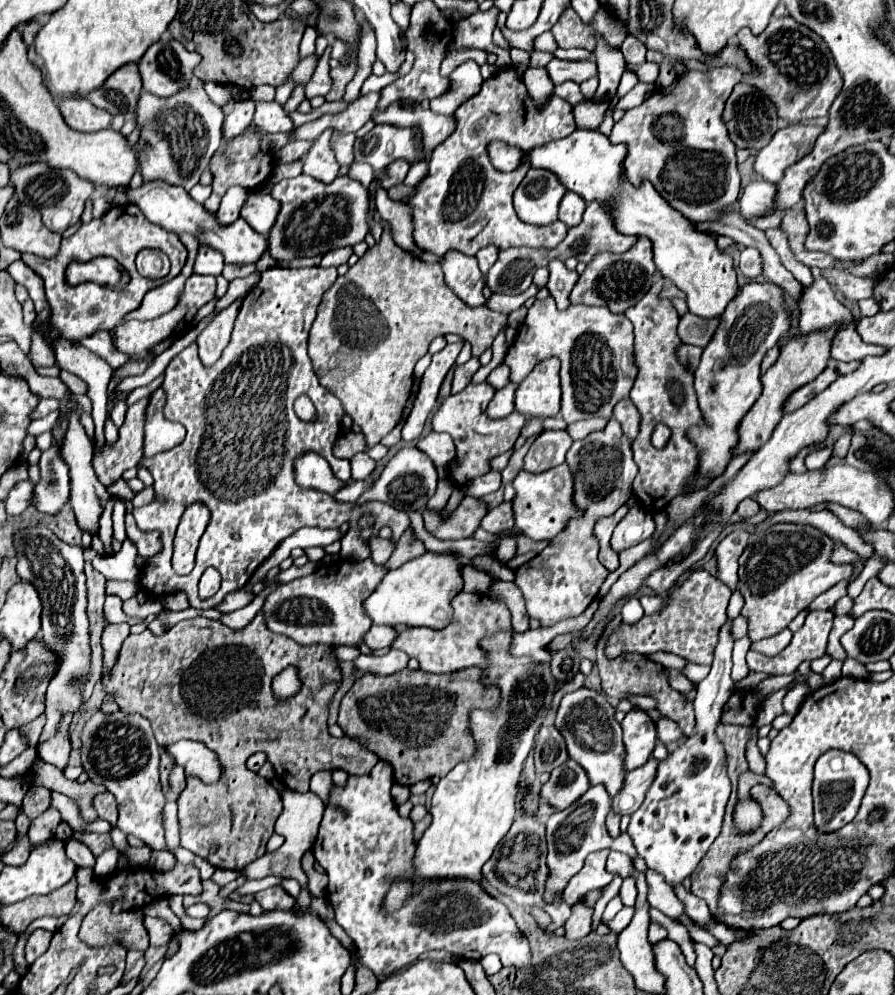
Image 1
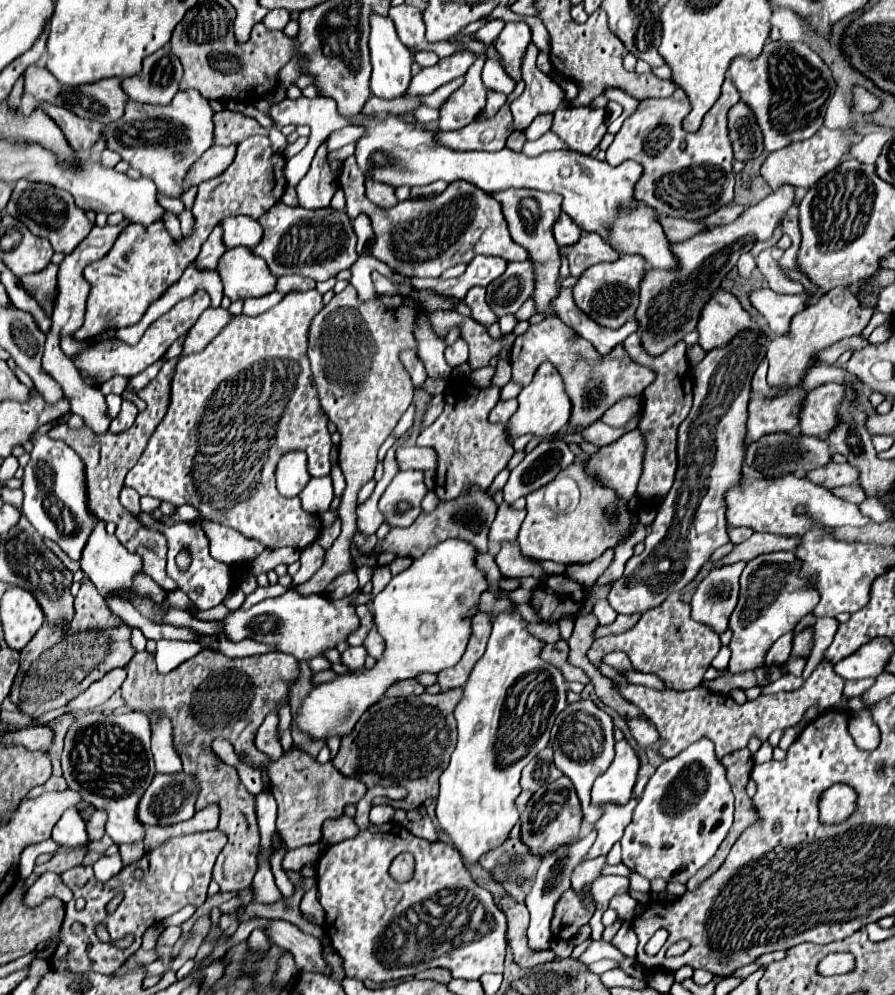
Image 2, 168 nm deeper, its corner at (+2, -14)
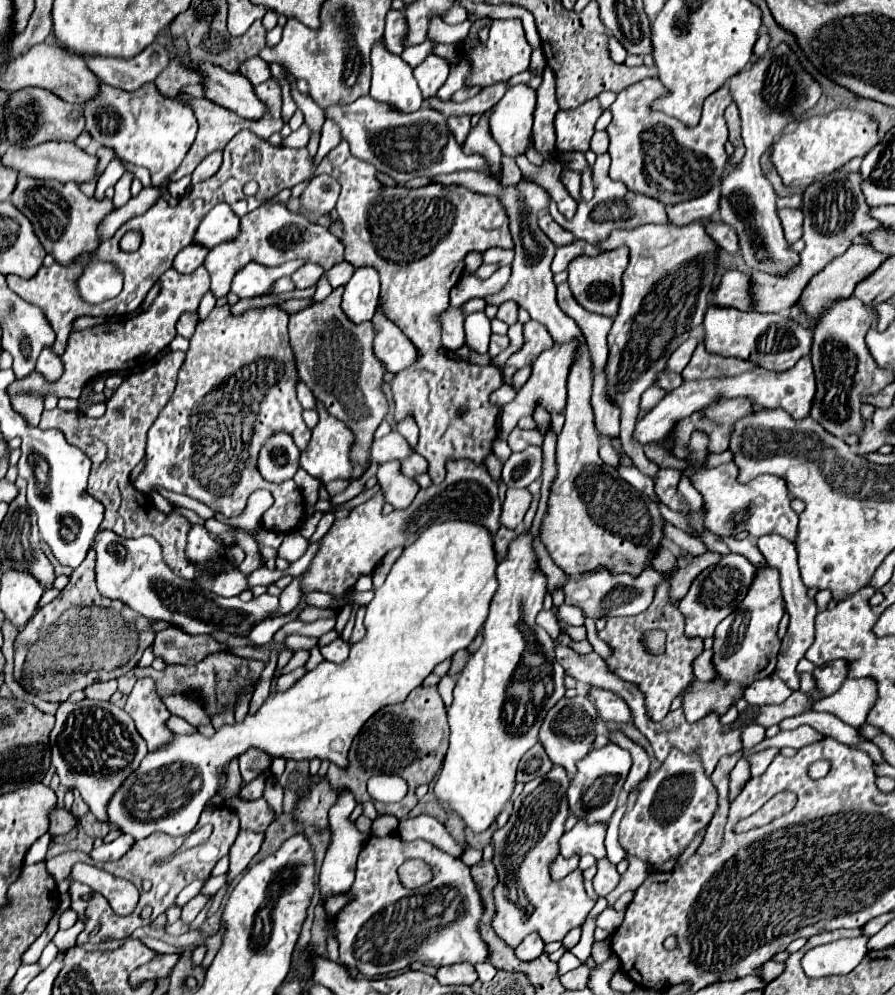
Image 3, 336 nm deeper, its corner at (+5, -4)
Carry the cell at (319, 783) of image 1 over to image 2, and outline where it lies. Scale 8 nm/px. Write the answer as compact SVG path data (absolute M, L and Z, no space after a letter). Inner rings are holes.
M344 816L340 820L332 820L324 824L324 836L322 836L322 844L324 846L332 846L338 844L342 840L354 838L359 832L356 822L353 818Z

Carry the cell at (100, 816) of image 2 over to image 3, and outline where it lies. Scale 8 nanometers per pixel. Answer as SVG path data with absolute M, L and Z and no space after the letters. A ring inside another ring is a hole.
M53 808L49 818L51 818L51 826L49 826L51 836L67 834L77 826L77 818L69 810L63 810L63 808Z

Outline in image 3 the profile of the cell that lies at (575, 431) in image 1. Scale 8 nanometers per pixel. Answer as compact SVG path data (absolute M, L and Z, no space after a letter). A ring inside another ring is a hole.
M653 384L653 388L647 388L647 392L641 396L641 404L639 410L649 410L653 408L667 392L661 392L661 388L657 388L657 384Z

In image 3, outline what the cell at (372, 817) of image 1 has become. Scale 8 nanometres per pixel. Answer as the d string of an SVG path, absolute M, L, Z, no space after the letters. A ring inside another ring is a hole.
M391 832L383 838L371 836L357 858L357 872L355 882L343 896L351 896L351 902L337 914L335 930L339 940L339 960L349 962L349 968L357 968L365 978L397 972L409 968L415 960L427 966L449 966L461 960L477 964L489 960L489 946L481 940L479 924L481 916L485 914L485 906L481 894L477 892L473 878L469 874L469 866L463 864L459 858L435 848L431 842L425 840L403 840L397 832ZM407 858L421 858L425 864L433 868L433 880L421 888L409 890L397 878L397 868Z

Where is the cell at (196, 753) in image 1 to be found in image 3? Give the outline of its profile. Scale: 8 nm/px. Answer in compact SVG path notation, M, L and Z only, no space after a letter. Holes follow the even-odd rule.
M151 678L137 680L133 692L127 698L125 712L135 720L135 726L143 740L147 742L149 752L161 748L161 744L169 744L173 740L173 732L165 728L171 712L163 704L163 700L155 692L155 684Z

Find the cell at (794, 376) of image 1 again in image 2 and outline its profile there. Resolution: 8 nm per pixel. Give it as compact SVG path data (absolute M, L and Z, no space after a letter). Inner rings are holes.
M848 286L832 288L826 296L822 296L820 300L812 302L808 308L798 312L796 318L792 318L790 330L786 334L776 336L768 342L768 360L770 360L768 382L782 390L798 386L802 374L816 364L812 362L812 354L816 354L816 350L824 350L824 346L830 346L846 336L860 336L862 330L868 326L872 314L874 306L862 308L856 294Z

